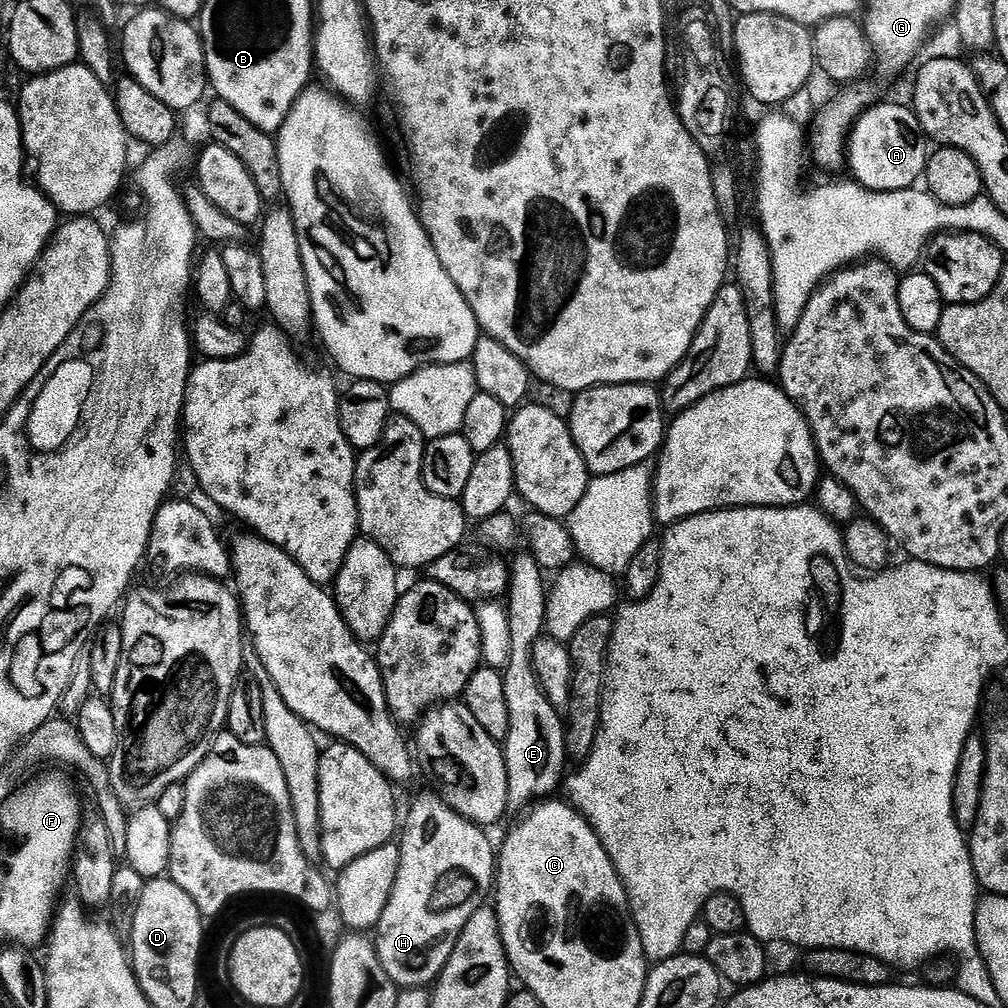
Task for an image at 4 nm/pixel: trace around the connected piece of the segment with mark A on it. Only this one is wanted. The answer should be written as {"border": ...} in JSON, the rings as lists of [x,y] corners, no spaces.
{"border":[[[880,104],[869,107],[852,128],[846,149],[846,164],[852,167],[851,179],[875,192],[893,192],[913,187],[925,175],[930,141],[925,136],[911,107]]]}

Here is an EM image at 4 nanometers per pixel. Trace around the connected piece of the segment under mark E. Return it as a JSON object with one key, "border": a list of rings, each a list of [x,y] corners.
{"border":[[[524,550],[513,559],[510,564],[508,577],[508,591],[506,593],[506,611],[508,613],[508,629],[512,645],[508,651],[508,666],[503,669],[502,675],[505,686],[506,707],[509,711],[509,733],[503,740],[502,747],[505,756],[506,778],[509,782],[509,809],[527,809],[545,798],[551,797],[556,787],[561,787],[565,779],[564,764],[566,765],[566,753],[564,750],[565,721],[561,713],[546,698],[542,686],[538,682],[536,672],[532,669],[532,647],[534,642],[545,635],[544,623],[548,620],[548,592],[544,589],[545,573],[540,563],[532,556],[531,551]]]}

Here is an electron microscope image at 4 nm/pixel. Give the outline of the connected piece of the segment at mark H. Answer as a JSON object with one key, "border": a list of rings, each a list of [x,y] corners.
{"border":[[[431,795],[418,797],[408,817],[405,820],[403,817],[402,831],[398,836],[398,878],[394,882],[390,902],[386,902],[386,910],[382,910],[382,918],[374,929],[378,958],[386,974],[390,974],[392,981],[401,989],[428,986],[435,981],[458,942],[458,934],[462,934],[462,926],[466,926],[470,914],[474,914],[474,910],[481,908],[487,901],[484,900],[487,896],[489,899],[496,878],[498,856],[494,844],[492,848],[488,841],[489,833],[458,815],[439,795]]]}

